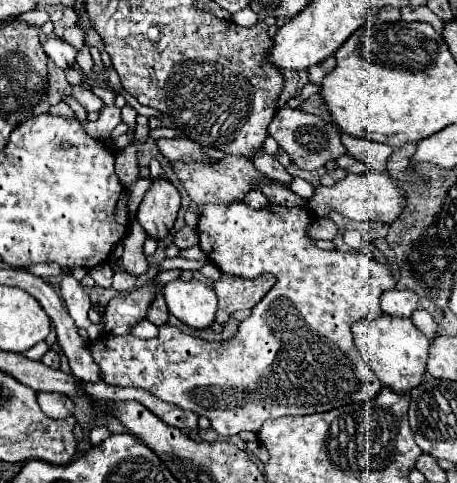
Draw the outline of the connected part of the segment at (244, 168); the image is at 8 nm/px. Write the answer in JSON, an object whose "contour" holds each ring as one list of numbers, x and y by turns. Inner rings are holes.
{"contour":[[225,157,215,165,203,165,203,163,173,163,173,169,177,173,177,177,181,179,187,195,191,197,191,205,189,205,189,213,185,215,187,223,191,227,195,227,195,211,199,205,205,203,235,203,235,201,243,201,245,193,255,189,257,183,261,181,269,181,265,175,261,175,249,159,245,157]]}

